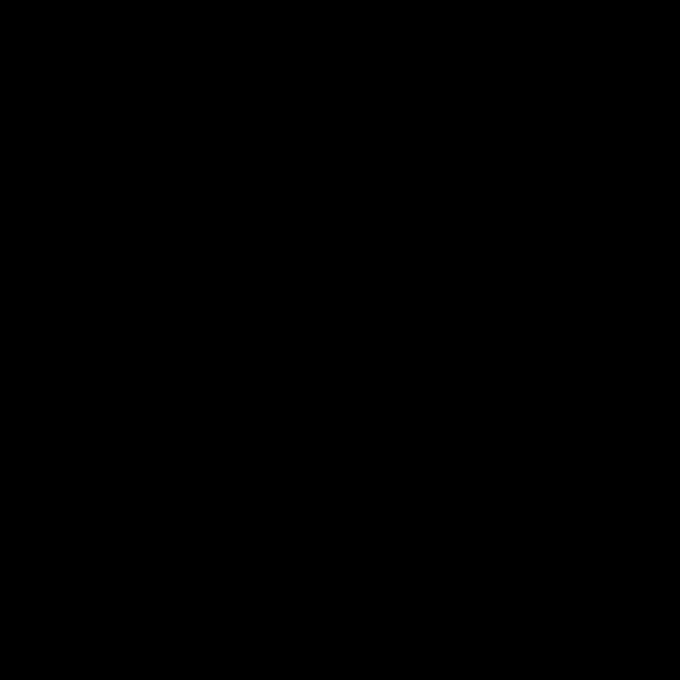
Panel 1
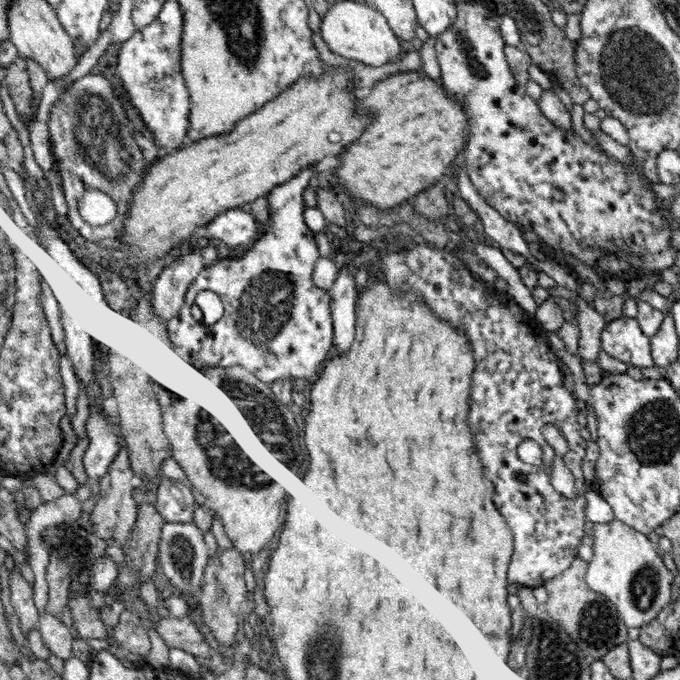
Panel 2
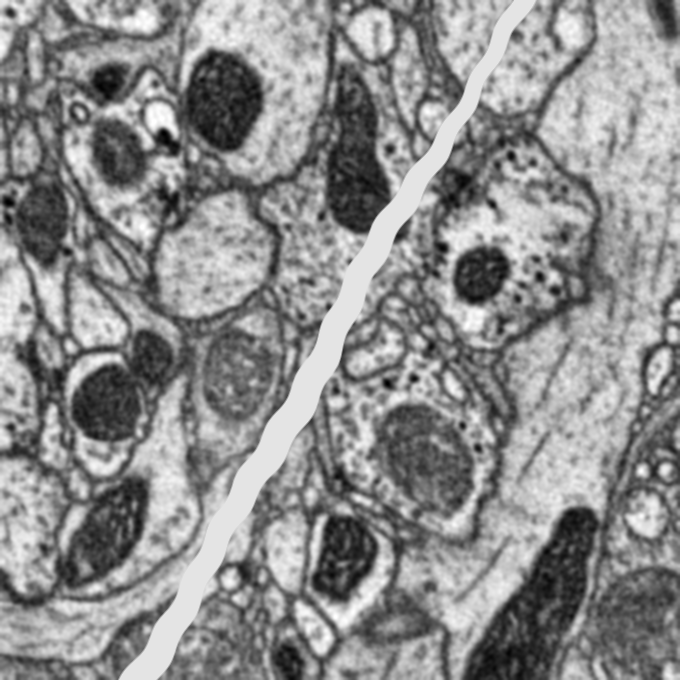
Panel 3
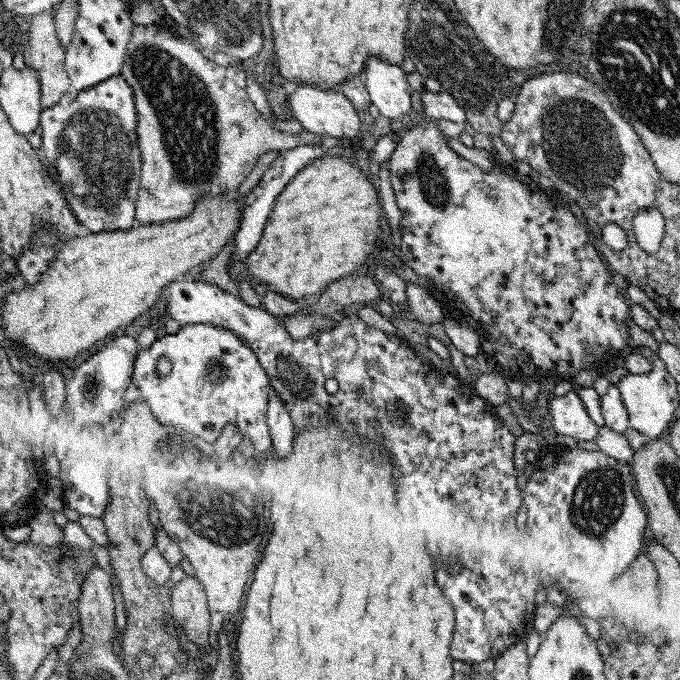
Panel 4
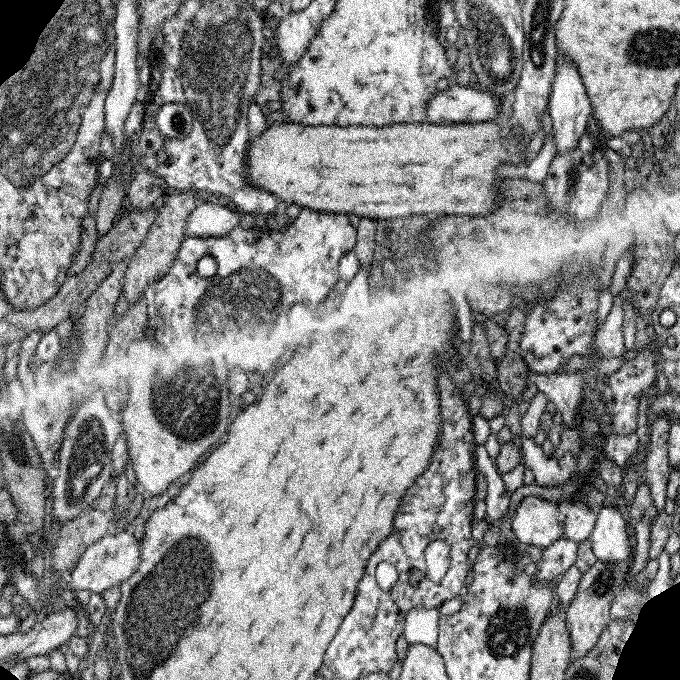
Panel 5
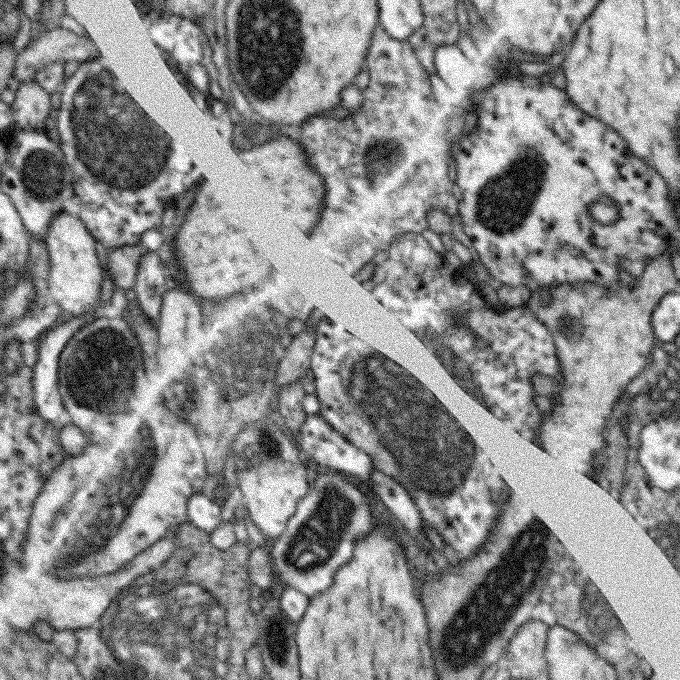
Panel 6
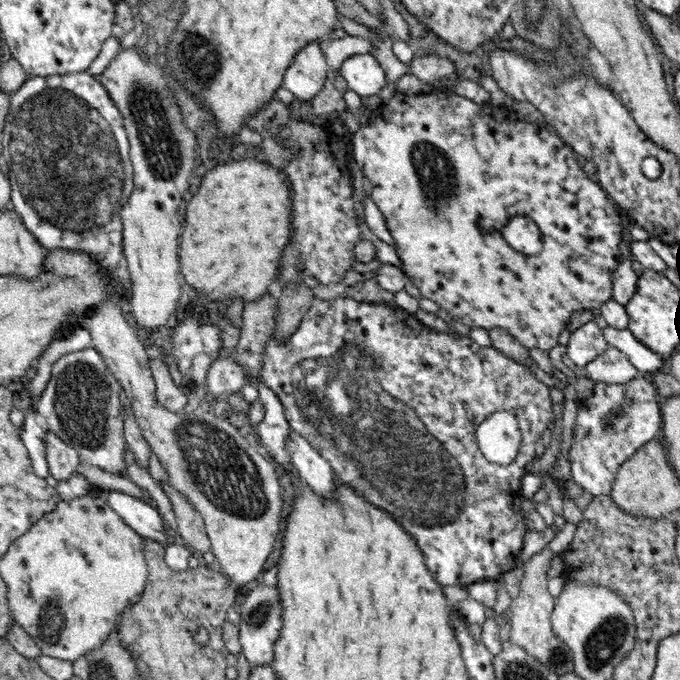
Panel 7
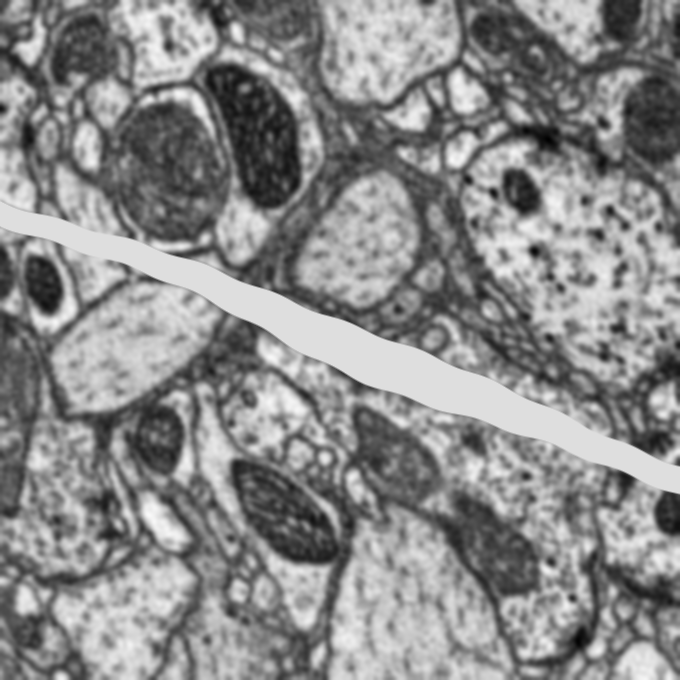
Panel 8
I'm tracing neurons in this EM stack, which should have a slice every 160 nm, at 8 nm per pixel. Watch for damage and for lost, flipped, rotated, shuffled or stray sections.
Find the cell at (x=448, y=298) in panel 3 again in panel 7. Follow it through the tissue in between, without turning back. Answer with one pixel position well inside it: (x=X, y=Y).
(x=446, y=173)

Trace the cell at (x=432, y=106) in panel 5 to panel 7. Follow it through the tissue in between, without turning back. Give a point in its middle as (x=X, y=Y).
(x=307, y=71)

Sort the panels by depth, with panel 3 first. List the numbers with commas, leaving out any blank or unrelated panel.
3, 6, 7, 8, 4, 2, 5

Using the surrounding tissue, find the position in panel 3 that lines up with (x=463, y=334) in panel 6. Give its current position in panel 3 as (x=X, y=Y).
(x=453, y=391)

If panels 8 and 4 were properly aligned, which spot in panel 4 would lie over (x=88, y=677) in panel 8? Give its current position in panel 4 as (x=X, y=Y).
(x=14, y=635)

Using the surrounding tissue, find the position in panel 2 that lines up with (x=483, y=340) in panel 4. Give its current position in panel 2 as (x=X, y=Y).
(x=543, y=265)

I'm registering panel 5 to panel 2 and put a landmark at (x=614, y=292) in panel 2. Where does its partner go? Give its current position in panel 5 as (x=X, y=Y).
(x=566, y=477)

